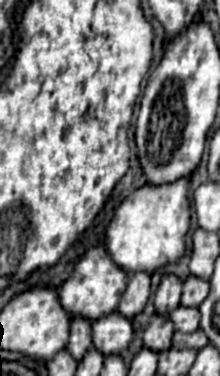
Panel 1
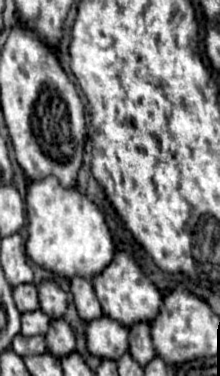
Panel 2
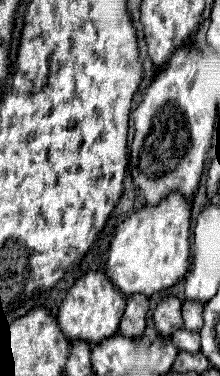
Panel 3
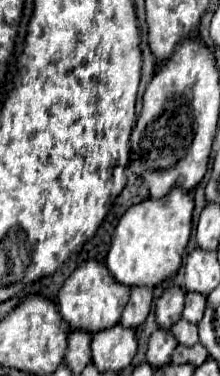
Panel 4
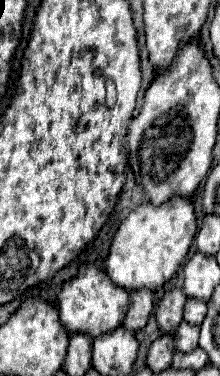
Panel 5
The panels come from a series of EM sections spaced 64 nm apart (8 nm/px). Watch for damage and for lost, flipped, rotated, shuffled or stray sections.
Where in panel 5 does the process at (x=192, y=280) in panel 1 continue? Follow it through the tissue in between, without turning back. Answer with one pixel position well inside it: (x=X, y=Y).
(x=194, y=314)

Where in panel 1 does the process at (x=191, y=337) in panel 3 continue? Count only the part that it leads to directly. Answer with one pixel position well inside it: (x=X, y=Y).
(x=186, y=320)

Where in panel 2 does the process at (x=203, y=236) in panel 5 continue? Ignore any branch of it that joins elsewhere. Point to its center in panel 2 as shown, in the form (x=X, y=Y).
(x=6, y=203)

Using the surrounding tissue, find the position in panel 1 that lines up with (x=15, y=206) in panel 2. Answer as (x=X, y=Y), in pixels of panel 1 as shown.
(x=204, y=206)

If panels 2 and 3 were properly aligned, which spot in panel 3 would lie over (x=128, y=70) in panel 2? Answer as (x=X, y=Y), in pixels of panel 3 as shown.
(x=86, y=85)

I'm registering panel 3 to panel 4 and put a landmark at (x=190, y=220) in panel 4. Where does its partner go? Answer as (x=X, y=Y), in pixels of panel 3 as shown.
(x=188, y=233)

